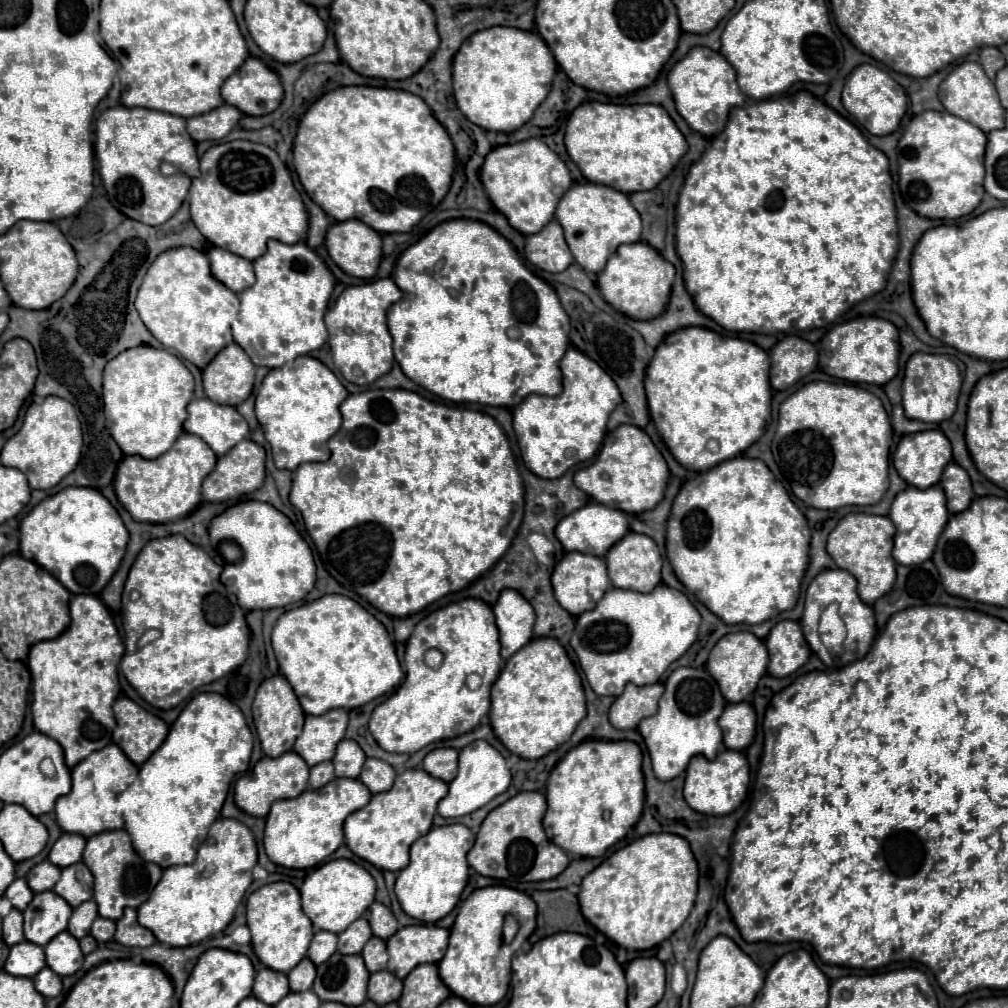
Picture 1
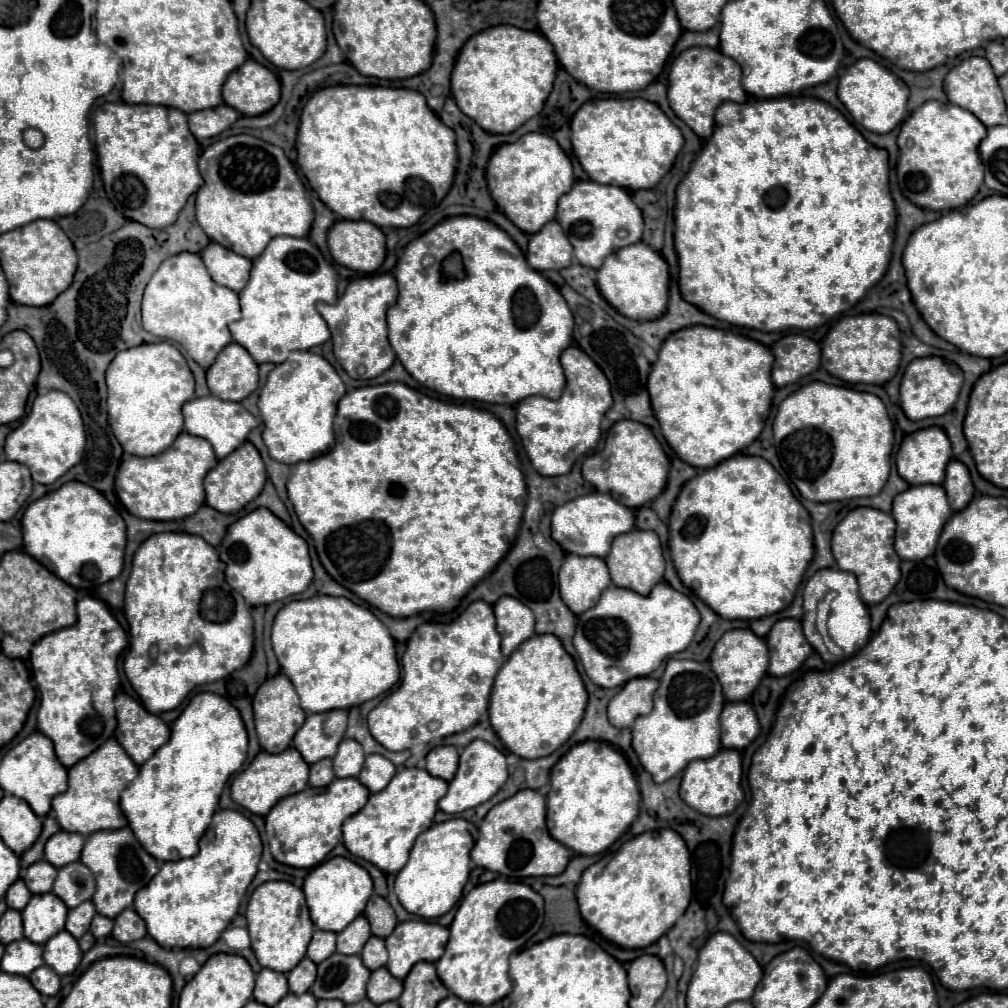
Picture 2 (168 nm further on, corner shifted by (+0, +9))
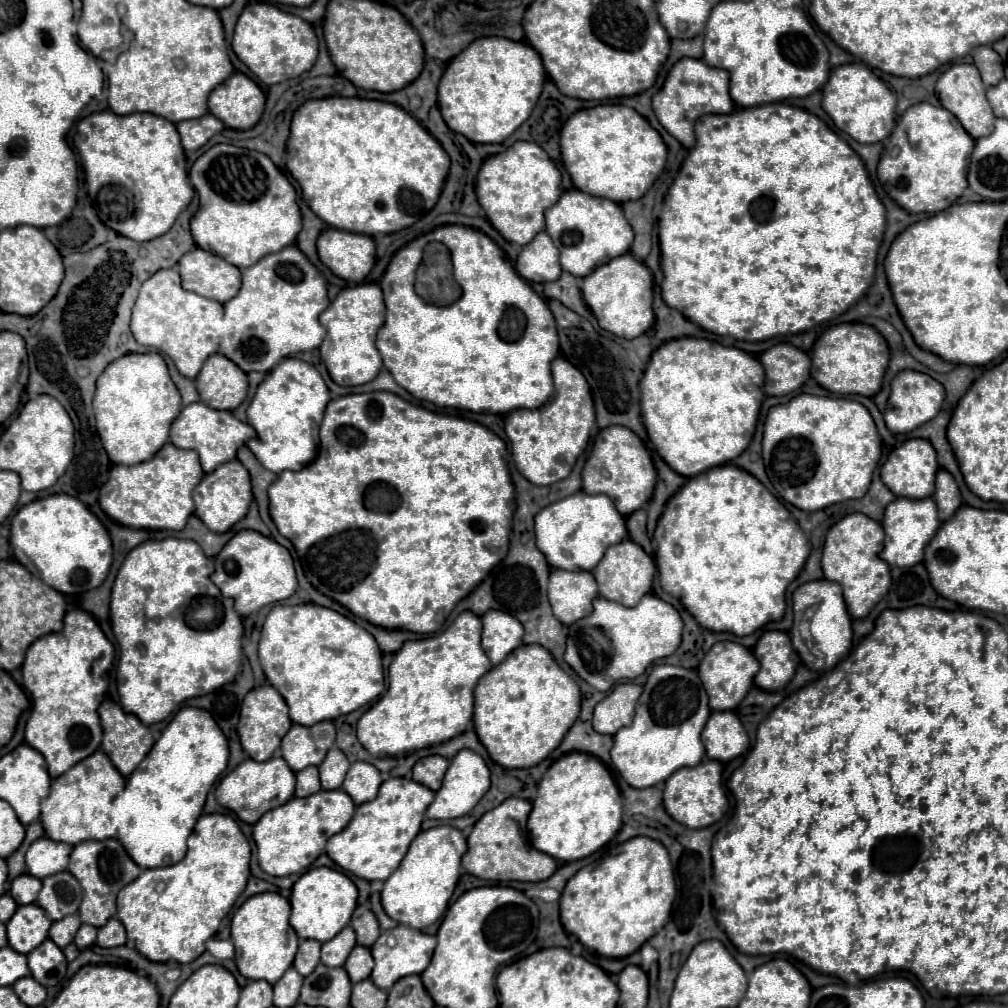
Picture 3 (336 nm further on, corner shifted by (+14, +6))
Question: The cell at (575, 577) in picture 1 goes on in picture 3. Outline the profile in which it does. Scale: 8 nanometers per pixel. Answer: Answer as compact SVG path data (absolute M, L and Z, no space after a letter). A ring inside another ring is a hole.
M554 568L548 582L548 598L554 616L562 624L574 624L576 620L592 612L592 600L598 596L598 586L592 572L568 572Z

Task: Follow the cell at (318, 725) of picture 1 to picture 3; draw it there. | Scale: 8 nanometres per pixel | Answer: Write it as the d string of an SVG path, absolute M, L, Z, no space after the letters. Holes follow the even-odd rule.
M330 720L314 724L312 728L292 724L280 746L282 758L294 772L306 766L318 766L324 760L330 746L334 746L334 736L336 730Z

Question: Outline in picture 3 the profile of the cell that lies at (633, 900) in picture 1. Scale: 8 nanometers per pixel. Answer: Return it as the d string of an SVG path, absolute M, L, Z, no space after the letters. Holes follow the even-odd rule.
M636 836L620 844L620 852L598 866L584 866L566 884L560 898L560 920L586 948L608 958L634 954L672 919L676 884L668 850L662 842Z

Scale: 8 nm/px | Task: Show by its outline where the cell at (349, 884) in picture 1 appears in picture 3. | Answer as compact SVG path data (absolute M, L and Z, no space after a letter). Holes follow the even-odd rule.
M326 866L312 868L312 870L304 872L296 880L296 884L292 886L290 924L300 938L312 938L318 942L328 942L344 926L348 926L350 916L356 908L356 898L358 898L358 888L354 886L354 882L346 874L332 870L332 868L326 868Z

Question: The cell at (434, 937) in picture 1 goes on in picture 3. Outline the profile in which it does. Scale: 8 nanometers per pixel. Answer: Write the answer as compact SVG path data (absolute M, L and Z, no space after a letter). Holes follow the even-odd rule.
M396 926L392 930L382 932L380 938L376 940L376 944L370 948L372 956L374 956L374 962L376 962L376 966L370 974L372 982L382 990L390 990L396 980L400 980L404 976L410 976L410 974L422 974L424 968L430 964L434 948L436 948L434 936L424 934L424 932L420 932L416 928L410 928L410 926ZM389 942L395 942L396 944L389 946Z

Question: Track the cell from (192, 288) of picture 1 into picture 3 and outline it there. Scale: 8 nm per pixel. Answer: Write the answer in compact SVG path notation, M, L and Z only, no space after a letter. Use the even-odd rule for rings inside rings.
M164 268L152 274L140 288L138 300L132 310L132 334L138 344L152 346L168 354L178 372L186 378L196 378L208 356L218 352L218 332L214 324L224 316L224 308L216 300L208 300L200 294L182 288L180 272L176 268Z

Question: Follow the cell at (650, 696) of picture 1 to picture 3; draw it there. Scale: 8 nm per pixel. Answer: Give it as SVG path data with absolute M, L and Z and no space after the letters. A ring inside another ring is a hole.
M618 684L602 702L594 708L594 730L600 734L616 734L620 728L632 724L634 708L640 698L642 686Z

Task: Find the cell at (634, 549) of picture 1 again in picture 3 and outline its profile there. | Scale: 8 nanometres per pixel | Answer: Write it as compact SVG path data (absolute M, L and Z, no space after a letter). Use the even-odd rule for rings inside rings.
M628 538L622 540L620 544L614 544L612 548L608 548L608 552L604 552L604 558L600 560L600 564L592 570L592 574L596 576L596 582L598 582L600 596L620 602L624 606L636 606L638 600L650 592L654 572L656 572L654 560L644 552L644 548L640 544L636 544Z

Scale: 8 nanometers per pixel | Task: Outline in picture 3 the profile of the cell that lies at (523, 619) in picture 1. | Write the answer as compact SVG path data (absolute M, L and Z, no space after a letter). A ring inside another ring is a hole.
M486 612L482 616L482 648L492 660L492 664L500 664L514 648L522 644L524 628L508 612Z

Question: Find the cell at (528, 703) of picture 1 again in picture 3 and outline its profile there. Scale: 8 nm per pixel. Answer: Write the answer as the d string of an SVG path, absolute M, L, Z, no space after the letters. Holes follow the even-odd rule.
M522 644L520 648L516 648L516 652L512 652L512 656L506 656L504 662L500 662L500 664L494 666L488 674L484 674L474 690L473 723L475 733L478 734L480 742L486 746L490 758L492 758L494 762L502 764L504 768L530 768L530 766L542 762L542 760L562 742L564 734L566 734L568 728L574 724L574 720L578 718L578 714L580 714L580 688L578 688L578 684L556 664L556 660L552 658L552 654L550 654L544 646L540 646L540 644Z

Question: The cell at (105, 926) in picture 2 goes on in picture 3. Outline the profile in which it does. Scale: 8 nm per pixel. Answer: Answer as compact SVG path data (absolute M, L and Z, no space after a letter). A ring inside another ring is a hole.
M82 924L80 930L76 932L76 938L74 938L76 946L82 950L82 948L88 948L96 942L96 928L90 926L90 924Z

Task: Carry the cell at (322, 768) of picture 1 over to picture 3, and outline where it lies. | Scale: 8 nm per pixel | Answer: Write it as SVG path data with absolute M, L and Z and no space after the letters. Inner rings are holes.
M308 766L296 774L296 796L304 798L320 790L320 778L318 778L318 768Z

